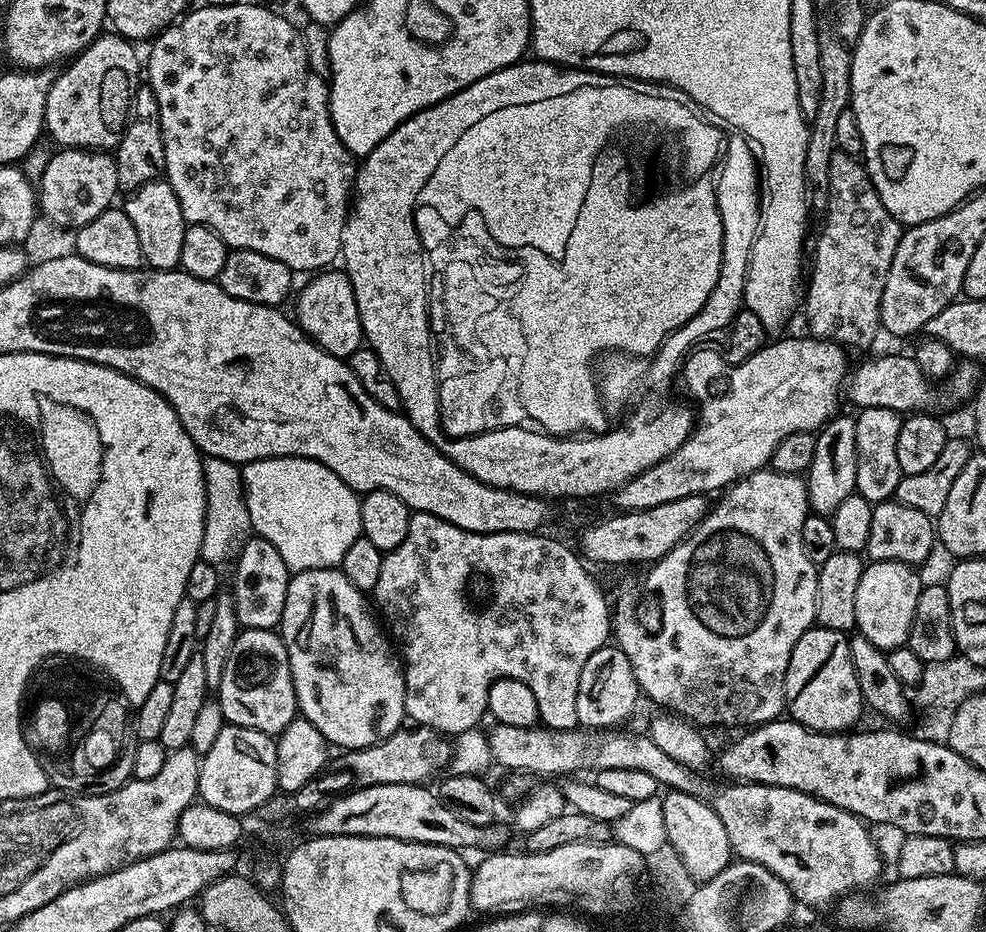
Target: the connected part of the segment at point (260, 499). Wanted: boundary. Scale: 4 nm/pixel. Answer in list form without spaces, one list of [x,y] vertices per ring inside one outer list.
[[[279,456],[243,465],[244,497],[252,531],[274,542],[289,573],[335,568],[362,535],[361,497],[334,470],[301,456]]]

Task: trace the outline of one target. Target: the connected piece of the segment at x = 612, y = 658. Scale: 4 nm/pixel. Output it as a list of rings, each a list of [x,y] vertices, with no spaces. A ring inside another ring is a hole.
[[[605,646],[594,650],[590,654],[590,662],[582,669],[582,678],[578,678],[578,725],[585,730],[608,730],[620,723],[636,708],[636,699],[641,699],[642,693],[636,679],[634,670],[630,666],[630,658],[618,646]]]

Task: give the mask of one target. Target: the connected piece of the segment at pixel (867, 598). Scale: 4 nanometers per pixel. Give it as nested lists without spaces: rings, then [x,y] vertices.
[[[871,561],[858,581],[858,595],[854,602],[855,631],[866,637],[875,648],[891,650],[907,645],[910,622],[914,622],[914,606],[918,606],[918,594],[922,579],[915,567],[902,562]]]

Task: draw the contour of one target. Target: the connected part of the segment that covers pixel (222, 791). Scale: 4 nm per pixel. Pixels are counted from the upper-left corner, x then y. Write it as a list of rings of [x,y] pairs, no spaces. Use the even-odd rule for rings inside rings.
[[[225,723],[214,746],[203,753],[198,796],[205,804],[244,818],[247,812],[255,813],[272,796],[277,795],[277,774],[276,740],[269,733]]]

